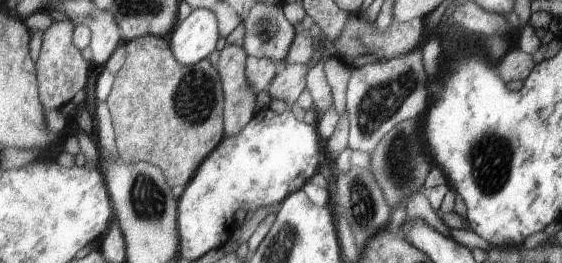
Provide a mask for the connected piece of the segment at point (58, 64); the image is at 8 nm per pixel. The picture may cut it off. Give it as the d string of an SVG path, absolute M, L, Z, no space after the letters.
M70 19L54 22L45 30L41 55L36 60L40 79L40 96L46 111L62 109L71 103L71 99L85 89L93 65L85 59L80 49L73 43L76 25Z

